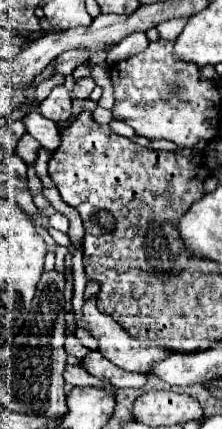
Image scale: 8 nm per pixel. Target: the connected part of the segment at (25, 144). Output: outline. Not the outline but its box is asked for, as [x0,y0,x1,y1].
[16,134,40,164]

